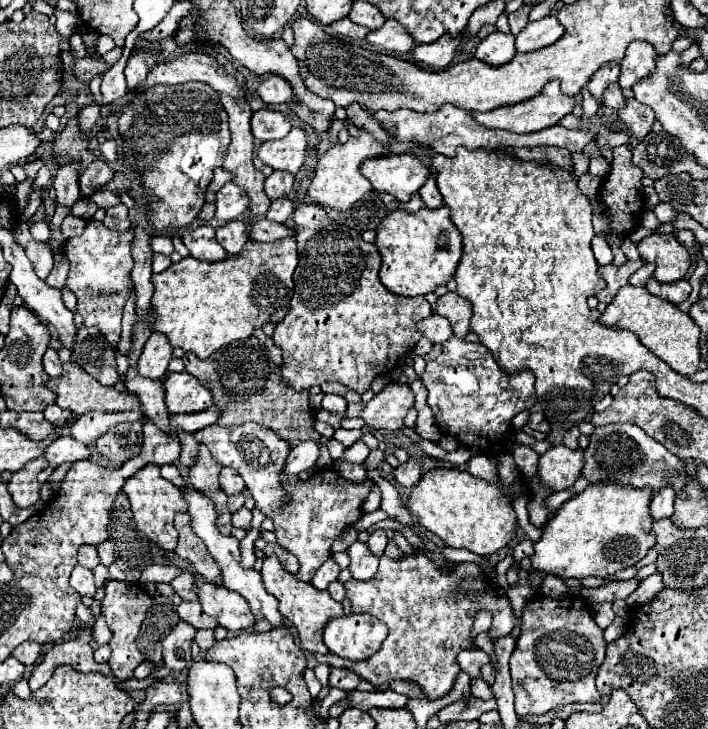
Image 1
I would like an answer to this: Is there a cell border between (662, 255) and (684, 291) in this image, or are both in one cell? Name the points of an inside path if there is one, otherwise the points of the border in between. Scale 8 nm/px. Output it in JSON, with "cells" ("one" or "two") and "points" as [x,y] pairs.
{"cells":"two","points":[[653,277],[655,278],[655,281],[661,283],[677,282],[678,280],[682,280],[682,278],[685,278]]}

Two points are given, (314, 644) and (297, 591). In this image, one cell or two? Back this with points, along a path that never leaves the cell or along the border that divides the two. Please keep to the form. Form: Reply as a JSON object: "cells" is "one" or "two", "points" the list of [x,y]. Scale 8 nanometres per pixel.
{"cells":"one","points":[[312,629]]}

